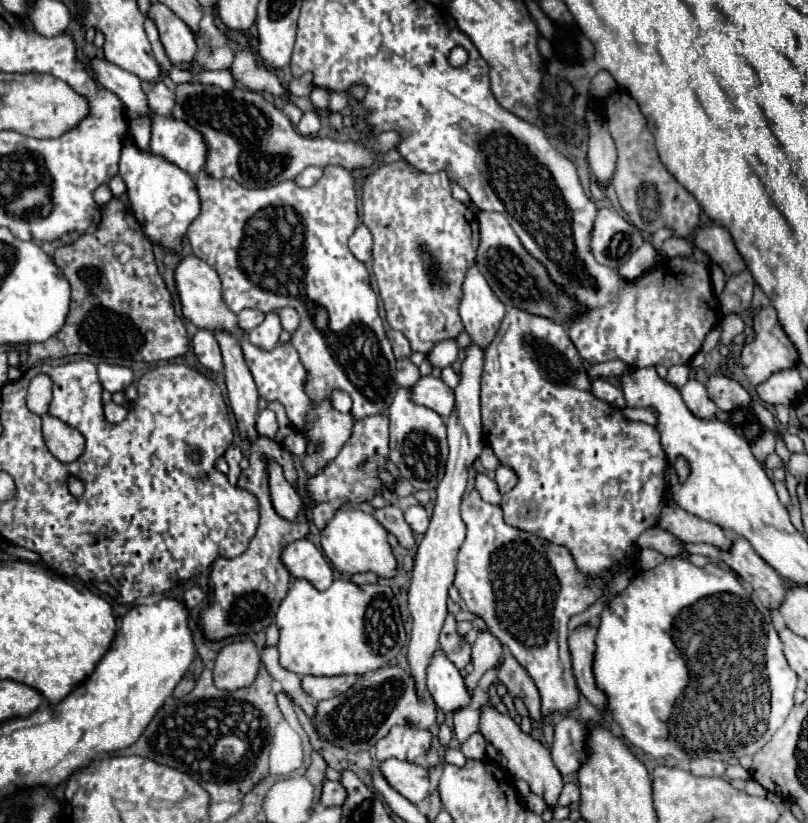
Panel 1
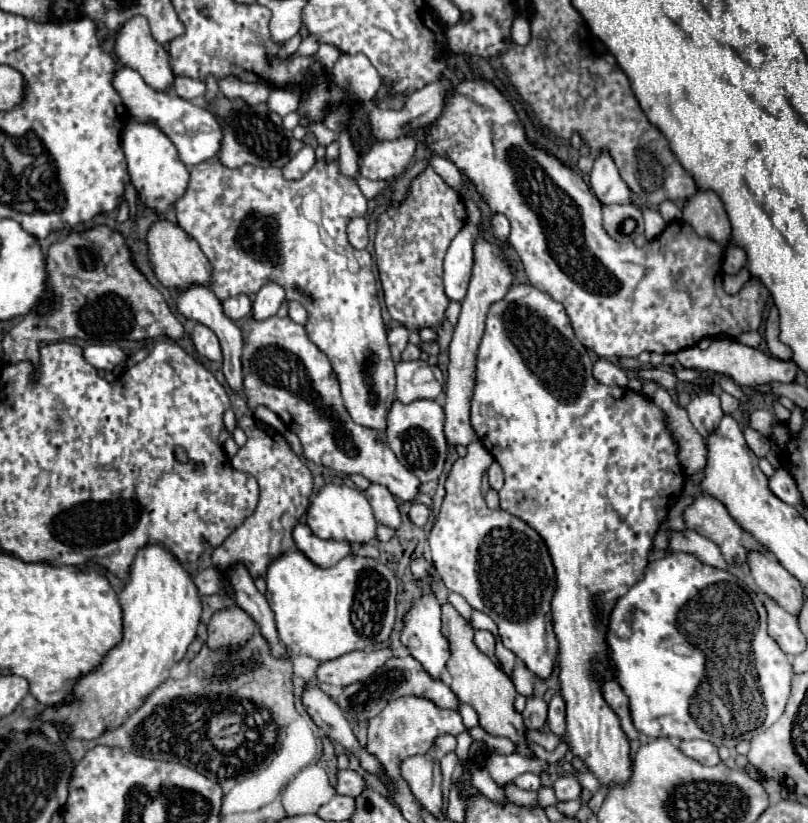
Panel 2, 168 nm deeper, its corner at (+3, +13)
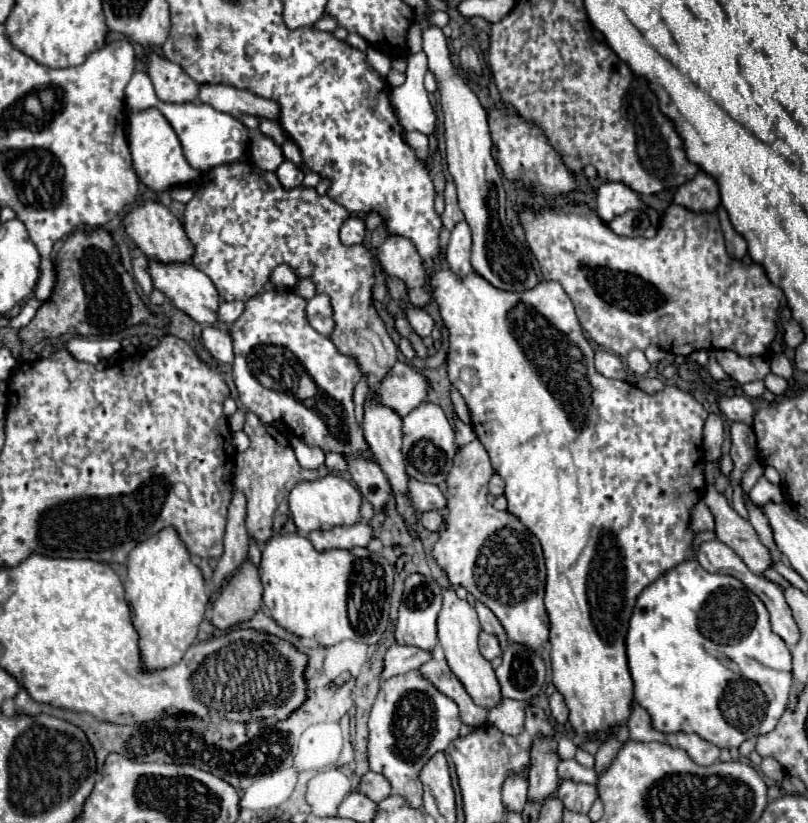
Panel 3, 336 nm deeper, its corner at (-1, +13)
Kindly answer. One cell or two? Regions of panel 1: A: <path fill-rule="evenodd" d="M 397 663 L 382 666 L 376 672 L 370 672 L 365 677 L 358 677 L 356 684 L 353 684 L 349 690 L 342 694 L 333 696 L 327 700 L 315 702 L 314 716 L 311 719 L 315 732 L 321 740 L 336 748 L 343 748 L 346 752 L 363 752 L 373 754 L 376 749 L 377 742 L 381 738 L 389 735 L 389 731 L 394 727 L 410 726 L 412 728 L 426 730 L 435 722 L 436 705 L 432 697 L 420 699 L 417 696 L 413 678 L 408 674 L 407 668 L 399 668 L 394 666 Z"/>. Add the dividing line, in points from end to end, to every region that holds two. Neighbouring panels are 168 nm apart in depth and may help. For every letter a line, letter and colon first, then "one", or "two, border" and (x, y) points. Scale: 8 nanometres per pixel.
A: one

